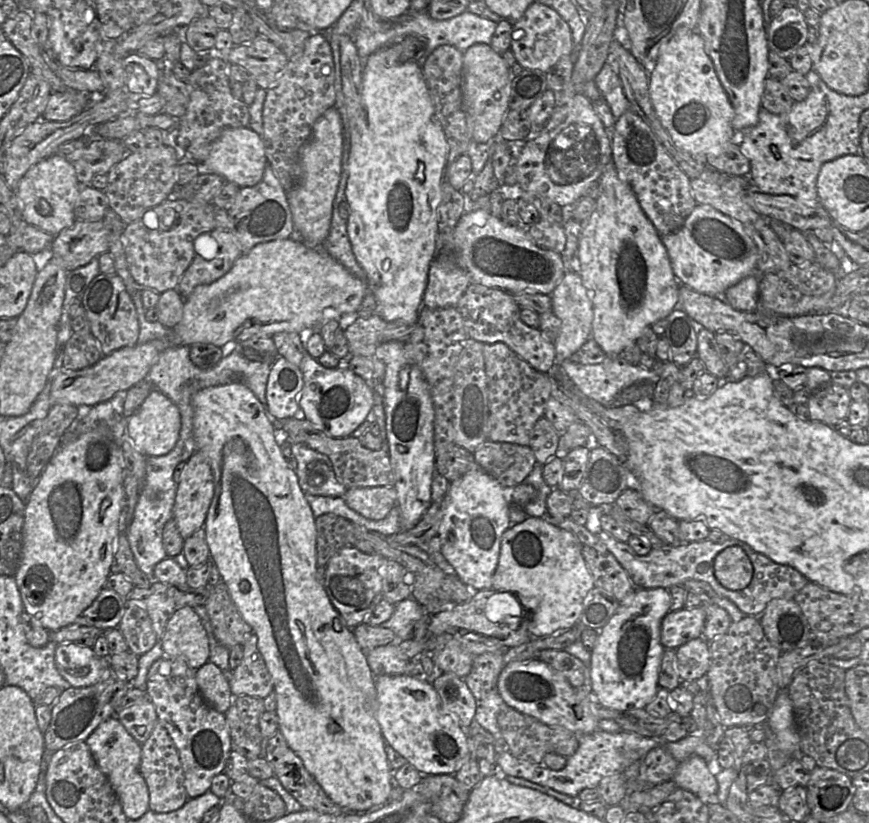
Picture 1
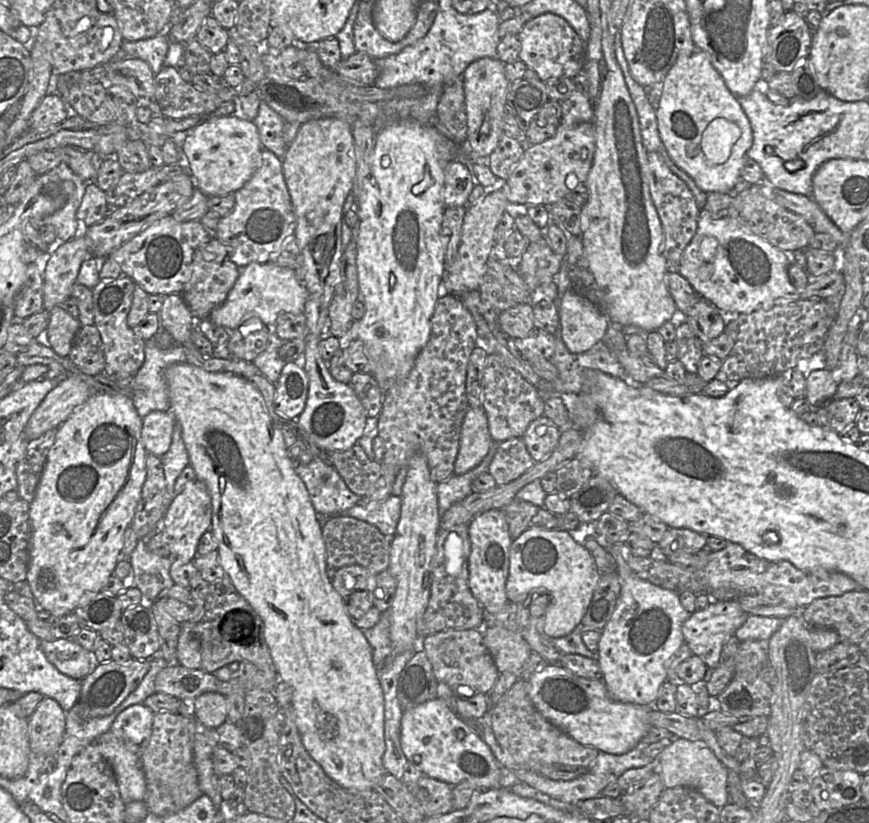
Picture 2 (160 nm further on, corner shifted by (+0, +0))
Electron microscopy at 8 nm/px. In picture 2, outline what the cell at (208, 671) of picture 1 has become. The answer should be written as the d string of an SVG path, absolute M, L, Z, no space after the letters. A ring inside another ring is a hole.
M203 693L193 700L190 707L192 716L208 729L215 730L227 721L227 699L220 693Z

